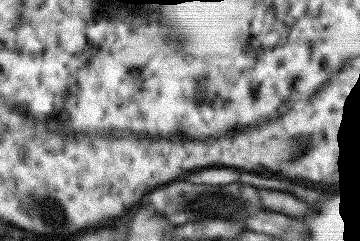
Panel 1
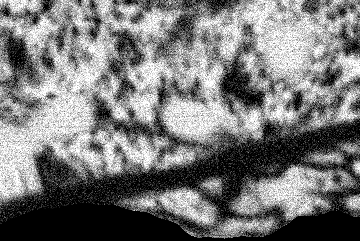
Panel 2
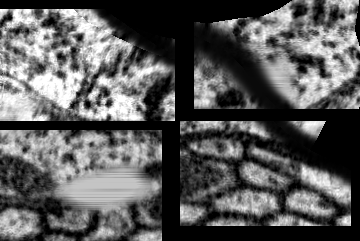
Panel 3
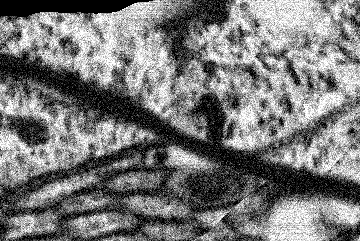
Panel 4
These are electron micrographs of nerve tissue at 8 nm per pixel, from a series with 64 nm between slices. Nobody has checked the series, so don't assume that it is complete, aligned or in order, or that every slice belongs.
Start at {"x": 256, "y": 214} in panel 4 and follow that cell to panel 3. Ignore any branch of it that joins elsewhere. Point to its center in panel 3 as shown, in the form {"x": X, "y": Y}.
{"x": 116, "y": 220}

